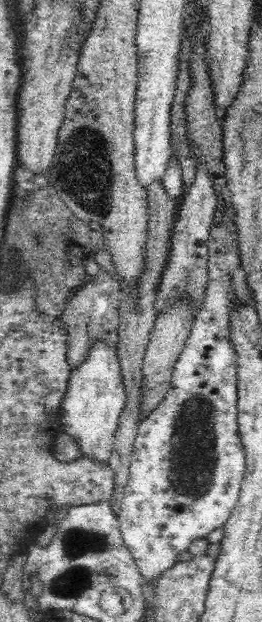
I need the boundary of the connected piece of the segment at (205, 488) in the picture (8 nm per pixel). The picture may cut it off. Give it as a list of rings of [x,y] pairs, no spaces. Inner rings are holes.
[[[228,200],[225,201],[225,205],[223,205],[223,207],[223,209],[216,211],[209,235],[209,277],[207,281],[207,289],[204,291],[203,303],[196,311],[194,322],[192,323],[189,337],[186,339],[183,352],[180,354],[179,360],[175,362],[169,389],[167,389],[166,394],[162,397],[159,405],[156,405],[155,409],[152,409],[150,414],[139,424],[129,466],[129,479],[127,485],[124,487],[124,495],[121,499],[122,504],[120,505],[120,510],[117,513],[122,538],[124,539],[125,545],[130,549],[135,563],[140,569],[140,574],[144,579],[145,585],[154,584],[155,581],[159,580],[159,577],[163,576],[163,573],[166,573],[169,569],[171,569],[171,567],[174,567],[174,565],[178,563],[177,557],[179,557],[180,552],[187,550],[192,541],[195,541],[195,539],[199,539],[202,536],[205,537],[206,535],[209,535],[209,533],[214,532],[215,529],[222,527],[226,523],[239,499],[244,471],[246,470],[246,457],[238,430],[238,411],[236,406],[238,402],[238,375],[236,372],[236,361],[238,358],[234,346],[232,345],[232,341],[228,336],[228,327],[230,326],[228,325],[228,315],[231,311],[233,301],[233,298],[231,297],[233,292],[231,283],[233,273],[235,273],[237,267],[240,266],[241,259],[239,257],[238,225],[236,225],[235,221],[235,212],[233,211],[233,207],[229,205]]]

